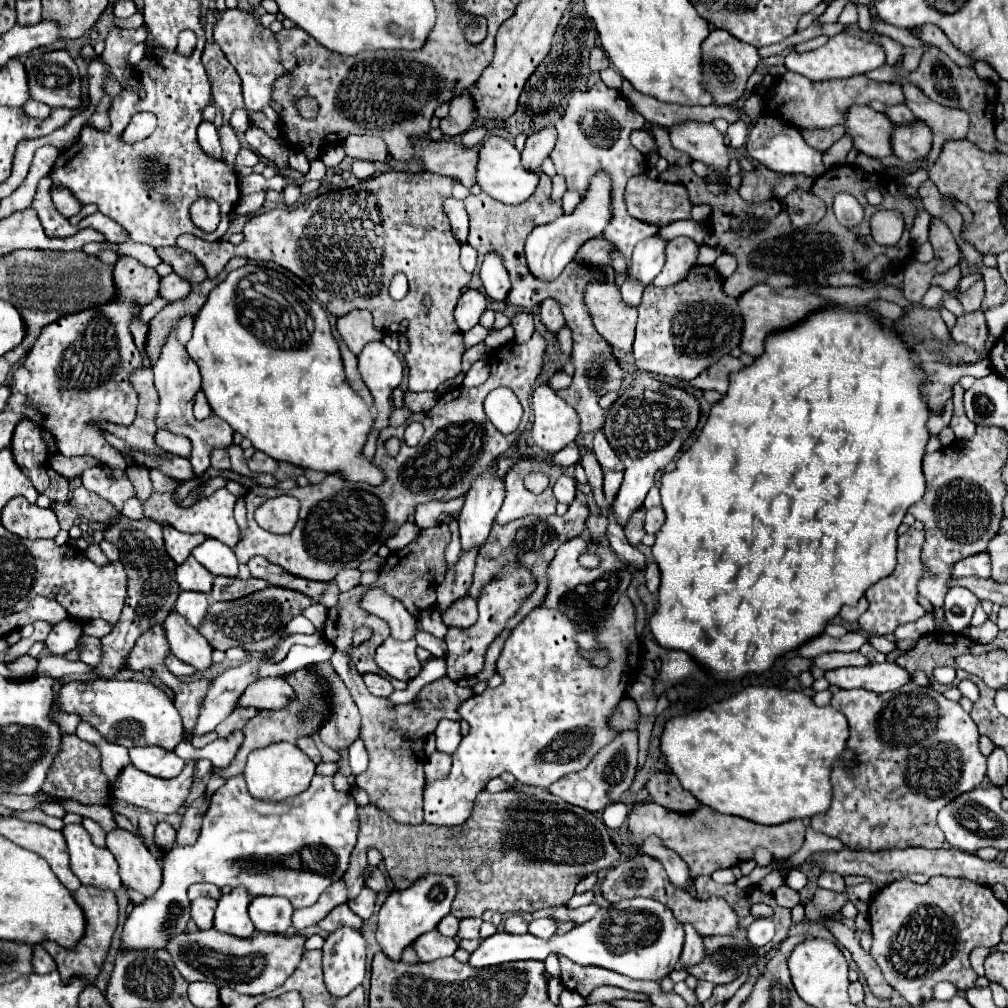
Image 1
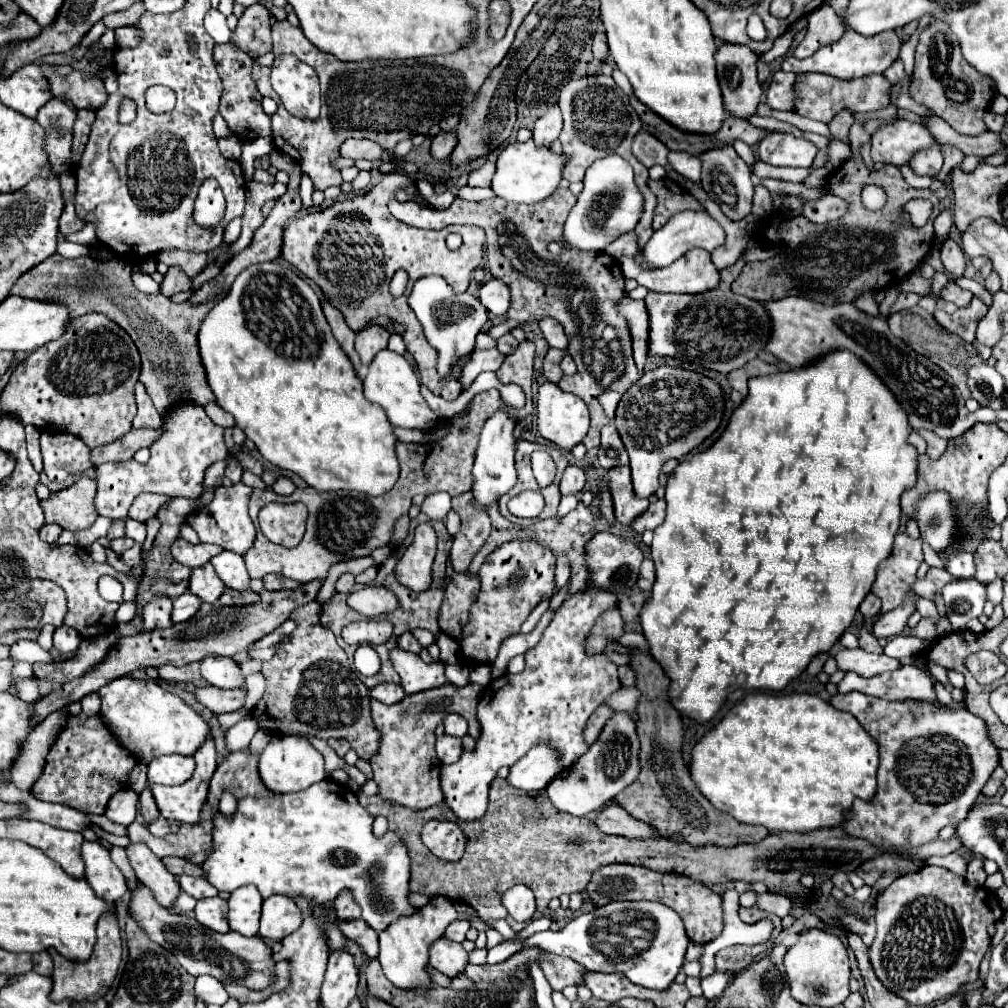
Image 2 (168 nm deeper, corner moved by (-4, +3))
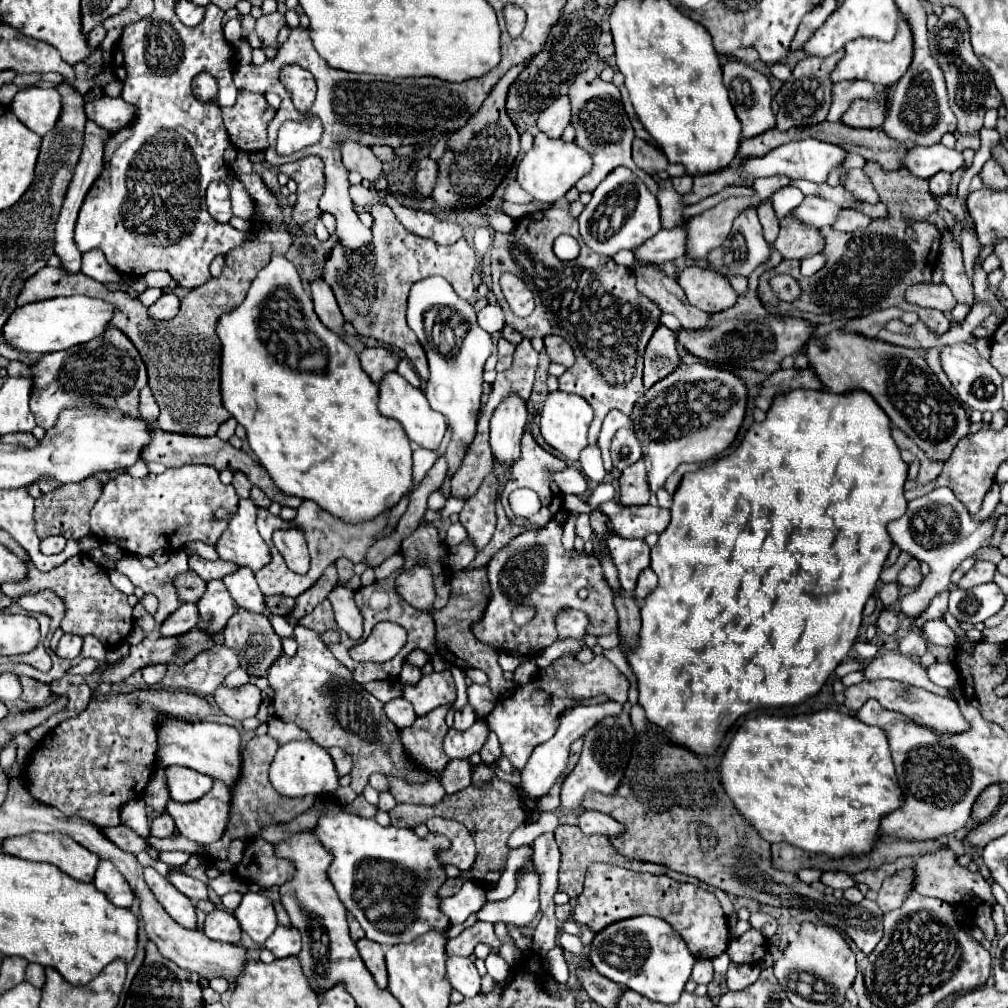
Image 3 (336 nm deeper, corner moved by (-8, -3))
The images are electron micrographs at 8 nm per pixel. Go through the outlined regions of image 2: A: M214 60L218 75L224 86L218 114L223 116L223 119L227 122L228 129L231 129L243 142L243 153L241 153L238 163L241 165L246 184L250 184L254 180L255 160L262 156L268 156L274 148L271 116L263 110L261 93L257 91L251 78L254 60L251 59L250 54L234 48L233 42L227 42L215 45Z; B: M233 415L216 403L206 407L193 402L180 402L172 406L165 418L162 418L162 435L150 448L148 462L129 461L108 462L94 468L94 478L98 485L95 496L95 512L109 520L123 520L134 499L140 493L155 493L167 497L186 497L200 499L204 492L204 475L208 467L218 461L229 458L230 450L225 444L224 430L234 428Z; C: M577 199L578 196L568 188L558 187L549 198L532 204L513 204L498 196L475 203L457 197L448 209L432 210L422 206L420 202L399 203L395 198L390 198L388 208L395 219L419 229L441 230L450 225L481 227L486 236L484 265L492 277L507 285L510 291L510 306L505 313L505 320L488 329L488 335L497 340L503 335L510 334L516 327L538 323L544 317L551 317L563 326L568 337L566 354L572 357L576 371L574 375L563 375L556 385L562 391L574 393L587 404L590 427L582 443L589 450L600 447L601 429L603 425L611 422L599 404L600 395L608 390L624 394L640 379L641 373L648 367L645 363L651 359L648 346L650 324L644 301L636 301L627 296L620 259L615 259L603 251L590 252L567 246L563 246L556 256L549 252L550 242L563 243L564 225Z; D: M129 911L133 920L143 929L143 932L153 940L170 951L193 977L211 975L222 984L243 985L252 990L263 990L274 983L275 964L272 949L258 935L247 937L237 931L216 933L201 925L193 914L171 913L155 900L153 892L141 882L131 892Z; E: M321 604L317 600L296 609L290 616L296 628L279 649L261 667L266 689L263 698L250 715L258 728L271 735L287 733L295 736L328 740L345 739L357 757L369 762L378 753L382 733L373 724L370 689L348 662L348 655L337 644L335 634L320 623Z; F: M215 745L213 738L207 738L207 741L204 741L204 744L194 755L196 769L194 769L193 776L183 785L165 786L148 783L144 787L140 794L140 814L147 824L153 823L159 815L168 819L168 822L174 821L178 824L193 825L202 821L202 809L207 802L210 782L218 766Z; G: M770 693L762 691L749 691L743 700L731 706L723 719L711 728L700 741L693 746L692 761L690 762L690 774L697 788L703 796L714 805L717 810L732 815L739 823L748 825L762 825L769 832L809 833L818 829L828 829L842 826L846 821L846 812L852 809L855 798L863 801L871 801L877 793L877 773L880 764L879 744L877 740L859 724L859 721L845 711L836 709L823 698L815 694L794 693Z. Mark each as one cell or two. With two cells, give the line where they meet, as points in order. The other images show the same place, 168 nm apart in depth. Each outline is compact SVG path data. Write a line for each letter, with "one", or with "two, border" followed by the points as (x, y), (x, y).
A: two, border (271, 137), (260, 136), (243, 143)
B: two, border (204, 407), (203, 410), (208, 418), (224, 429)
C: two, border (626, 296), (617, 304), (617, 311), (628, 322), (633, 360), (635, 366), (641, 372)
D: one
E: one
F: two, border (148, 784), (153, 799), (160, 814)
G: one

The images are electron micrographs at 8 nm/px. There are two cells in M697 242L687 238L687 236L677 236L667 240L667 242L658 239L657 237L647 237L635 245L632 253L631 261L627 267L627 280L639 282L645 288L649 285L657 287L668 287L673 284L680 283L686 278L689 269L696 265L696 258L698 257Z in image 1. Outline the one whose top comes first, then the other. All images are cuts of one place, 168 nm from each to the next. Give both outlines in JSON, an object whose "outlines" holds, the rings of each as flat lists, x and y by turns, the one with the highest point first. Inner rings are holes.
{"outlines":[[[681,235,667,240,664,249,665,264,661,273,655,277,653,285,668,287,685,279,689,269,696,265,698,248,697,242,687,236]],[[655,236,637,243,626,269,626,281,634,280,645,288,653,285,655,277,661,273,665,264,665,246,666,242]]]}

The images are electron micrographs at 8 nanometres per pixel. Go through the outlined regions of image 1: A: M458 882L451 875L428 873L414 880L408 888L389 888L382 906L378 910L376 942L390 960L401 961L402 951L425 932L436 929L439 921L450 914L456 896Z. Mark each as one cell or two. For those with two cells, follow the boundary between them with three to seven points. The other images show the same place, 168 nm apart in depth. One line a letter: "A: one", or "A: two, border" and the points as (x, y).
A: one

